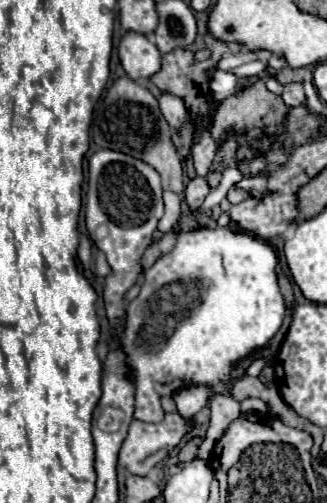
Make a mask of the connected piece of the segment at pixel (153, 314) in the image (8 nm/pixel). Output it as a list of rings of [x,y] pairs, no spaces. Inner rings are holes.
[[[215,226],[215,228],[195,228],[191,232],[179,232],[177,236],[177,244],[173,246],[171,252],[163,254],[151,268],[145,270],[145,282],[141,286],[139,296],[129,302],[127,306],[127,328],[121,336],[121,346],[127,352],[127,362],[131,366],[131,376],[135,380],[135,418],[143,420],[143,422],[159,422],[163,418],[163,408],[153,408],[153,400],[157,400],[159,396],[171,396],[175,390],[179,390],[183,384],[199,384],[199,386],[215,386],[219,382],[229,382],[231,380],[231,370],[235,368],[235,364],[239,364],[243,358],[251,356],[255,350],[263,348],[281,328],[287,306],[285,306],[285,298],[279,290],[279,282],[277,282],[277,254],[273,250],[273,246],[269,242],[265,242],[263,238],[245,232],[245,230],[237,230],[235,226]]]

